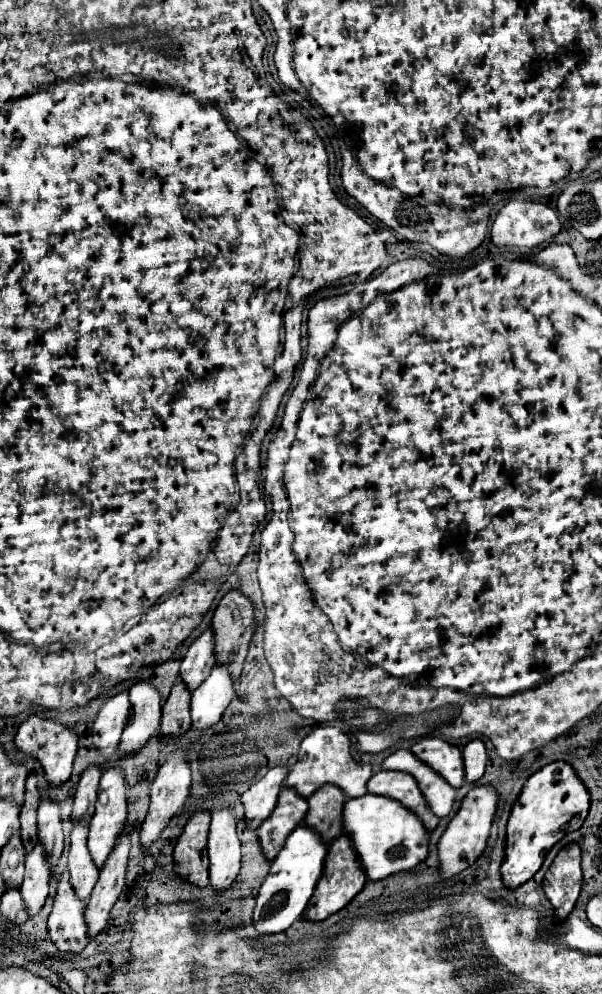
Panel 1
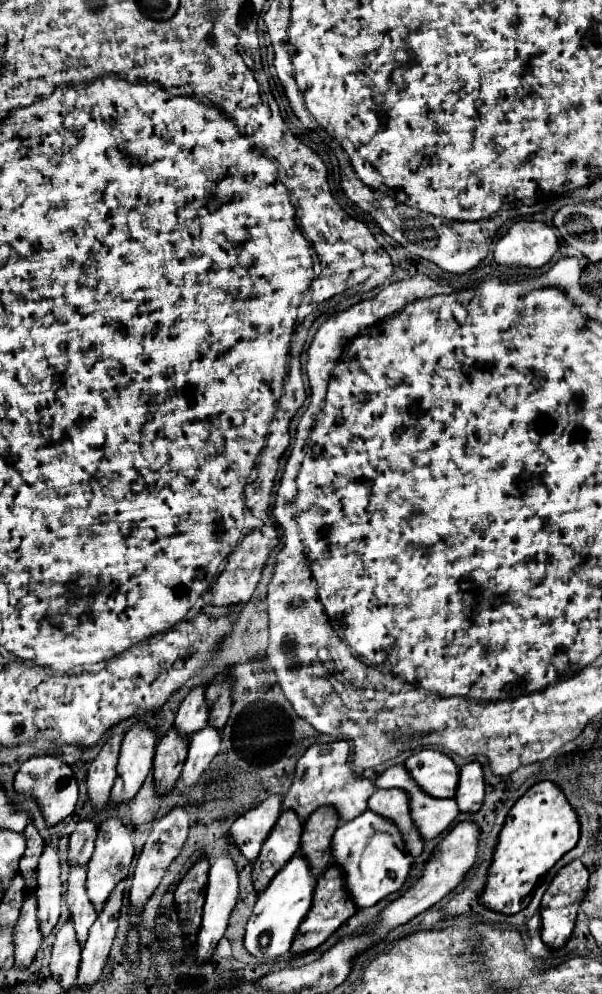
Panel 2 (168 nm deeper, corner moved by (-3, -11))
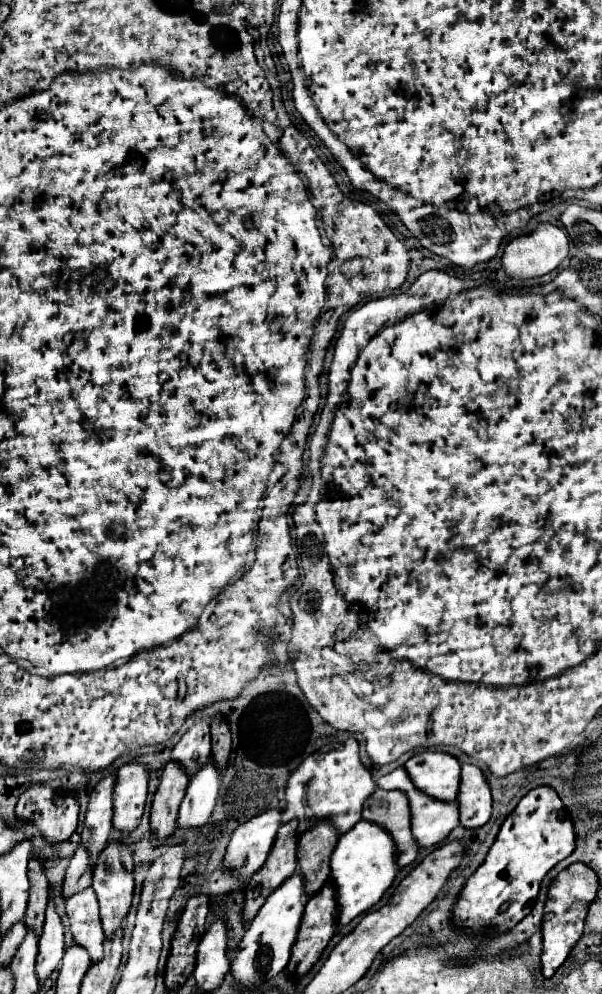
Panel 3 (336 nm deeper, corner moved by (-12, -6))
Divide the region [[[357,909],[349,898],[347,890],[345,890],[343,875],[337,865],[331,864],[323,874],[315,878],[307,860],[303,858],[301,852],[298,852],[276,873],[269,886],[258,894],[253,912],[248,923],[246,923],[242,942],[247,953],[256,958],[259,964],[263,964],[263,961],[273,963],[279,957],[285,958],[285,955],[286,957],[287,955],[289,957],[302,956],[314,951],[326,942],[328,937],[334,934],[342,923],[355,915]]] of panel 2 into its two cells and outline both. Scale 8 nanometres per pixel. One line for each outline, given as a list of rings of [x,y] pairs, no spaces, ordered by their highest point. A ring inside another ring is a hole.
[[[298,852],[276,873],[269,886],[258,894],[242,942],[247,953],[256,958],[259,964],[263,964],[263,961],[273,963],[275,959],[289,955],[295,934],[312,906],[315,885],[315,875],[312,875],[307,860]]]
[[[331,864],[323,874],[316,878],[312,906],[308,911],[308,915],[305,915],[305,919],[301,922],[298,932],[295,934],[289,957],[302,956],[320,947],[328,940],[330,935],[339,929],[342,923],[345,923],[352,915],[355,915],[357,909],[349,898],[347,890],[345,890],[343,875],[339,867]]]

